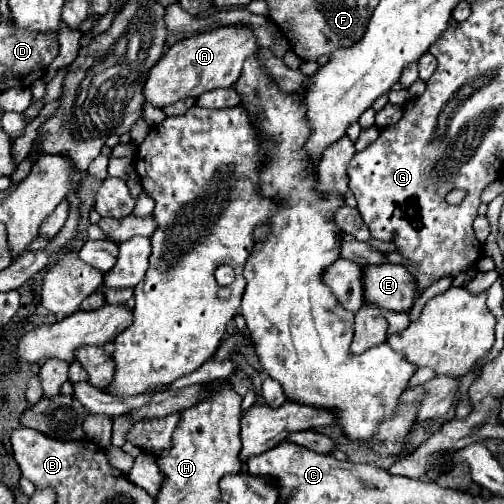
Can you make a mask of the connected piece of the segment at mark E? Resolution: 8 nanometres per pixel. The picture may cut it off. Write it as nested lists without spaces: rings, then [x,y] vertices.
[[[364,265],[364,299],[386,311],[410,311],[414,305],[412,275],[400,265]]]

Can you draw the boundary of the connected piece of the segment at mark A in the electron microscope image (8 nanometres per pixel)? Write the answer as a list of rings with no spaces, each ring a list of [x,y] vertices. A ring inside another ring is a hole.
[[[246,25],[236,27],[214,27],[196,33],[188,39],[174,43],[160,61],[150,69],[148,81],[144,85],[144,97],[154,107],[172,105],[186,97],[198,97],[204,91],[218,87],[232,87],[242,73],[242,65],[258,51],[256,35]]]

